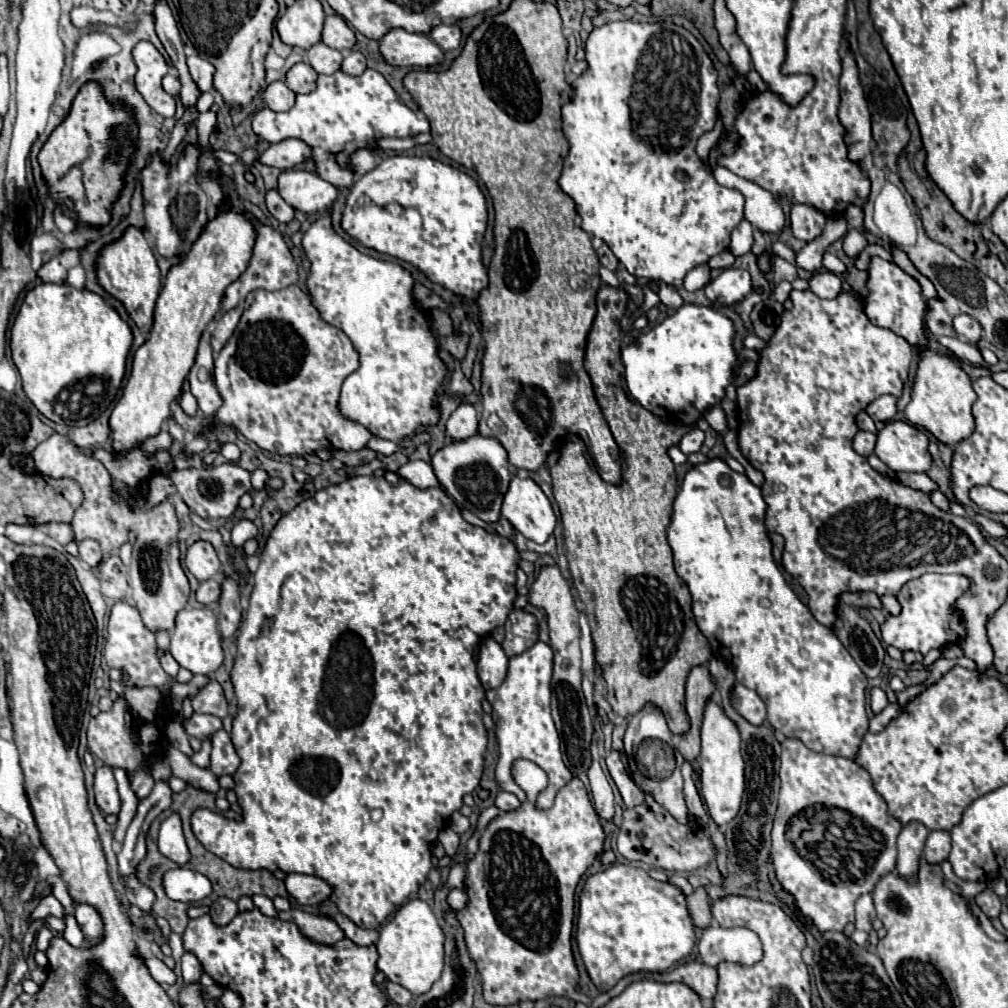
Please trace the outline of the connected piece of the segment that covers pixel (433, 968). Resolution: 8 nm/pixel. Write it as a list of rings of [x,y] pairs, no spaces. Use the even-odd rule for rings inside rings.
[[[408,900],[400,910],[382,926],[380,938],[376,942],[378,962],[376,968],[390,980],[386,992],[398,1006],[408,1006],[412,994],[424,994],[440,978],[444,968],[444,934],[440,924],[424,900]],[[396,982],[396,984],[394,984]],[[404,986],[404,988],[402,988]],[[408,990],[412,992],[408,992]]]

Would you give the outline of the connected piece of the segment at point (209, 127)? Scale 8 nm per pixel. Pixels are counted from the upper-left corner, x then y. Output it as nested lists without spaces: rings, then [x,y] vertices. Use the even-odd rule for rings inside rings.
[[[212,110],[202,112],[200,118],[196,120],[196,124],[198,124],[198,142],[204,148],[204,146],[208,146],[208,136],[216,126],[216,112],[212,112]]]

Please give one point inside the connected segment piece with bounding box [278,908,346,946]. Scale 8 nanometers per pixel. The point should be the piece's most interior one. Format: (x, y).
(319, 929)

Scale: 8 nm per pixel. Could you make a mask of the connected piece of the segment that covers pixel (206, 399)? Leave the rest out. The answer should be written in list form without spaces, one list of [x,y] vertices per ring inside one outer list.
[[[204,330],[202,338],[200,338],[200,346],[198,346],[198,354],[196,354],[196,362],[188,374],[188,382],[190,382],[190,390],[198,400],[200,410],[206,416],[212,416],[218,406],[222,404],[220,394],[214,386],[214,358],[212,358],[212,346],[210,346],[210,332]]]

